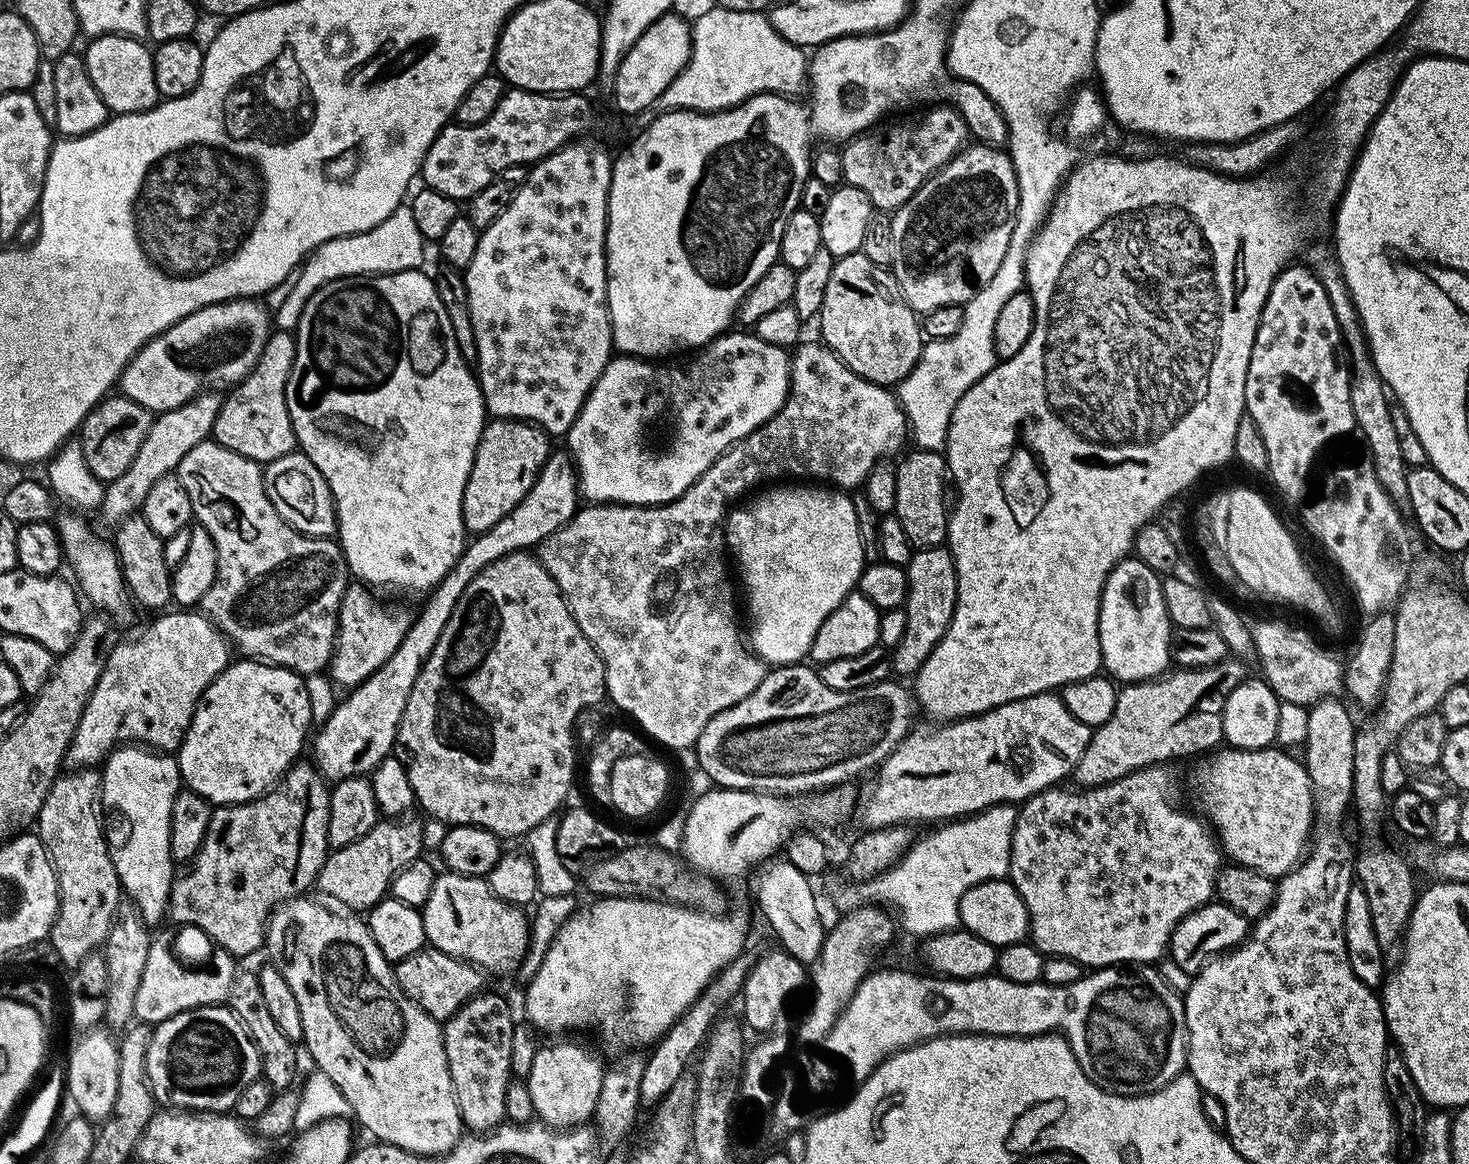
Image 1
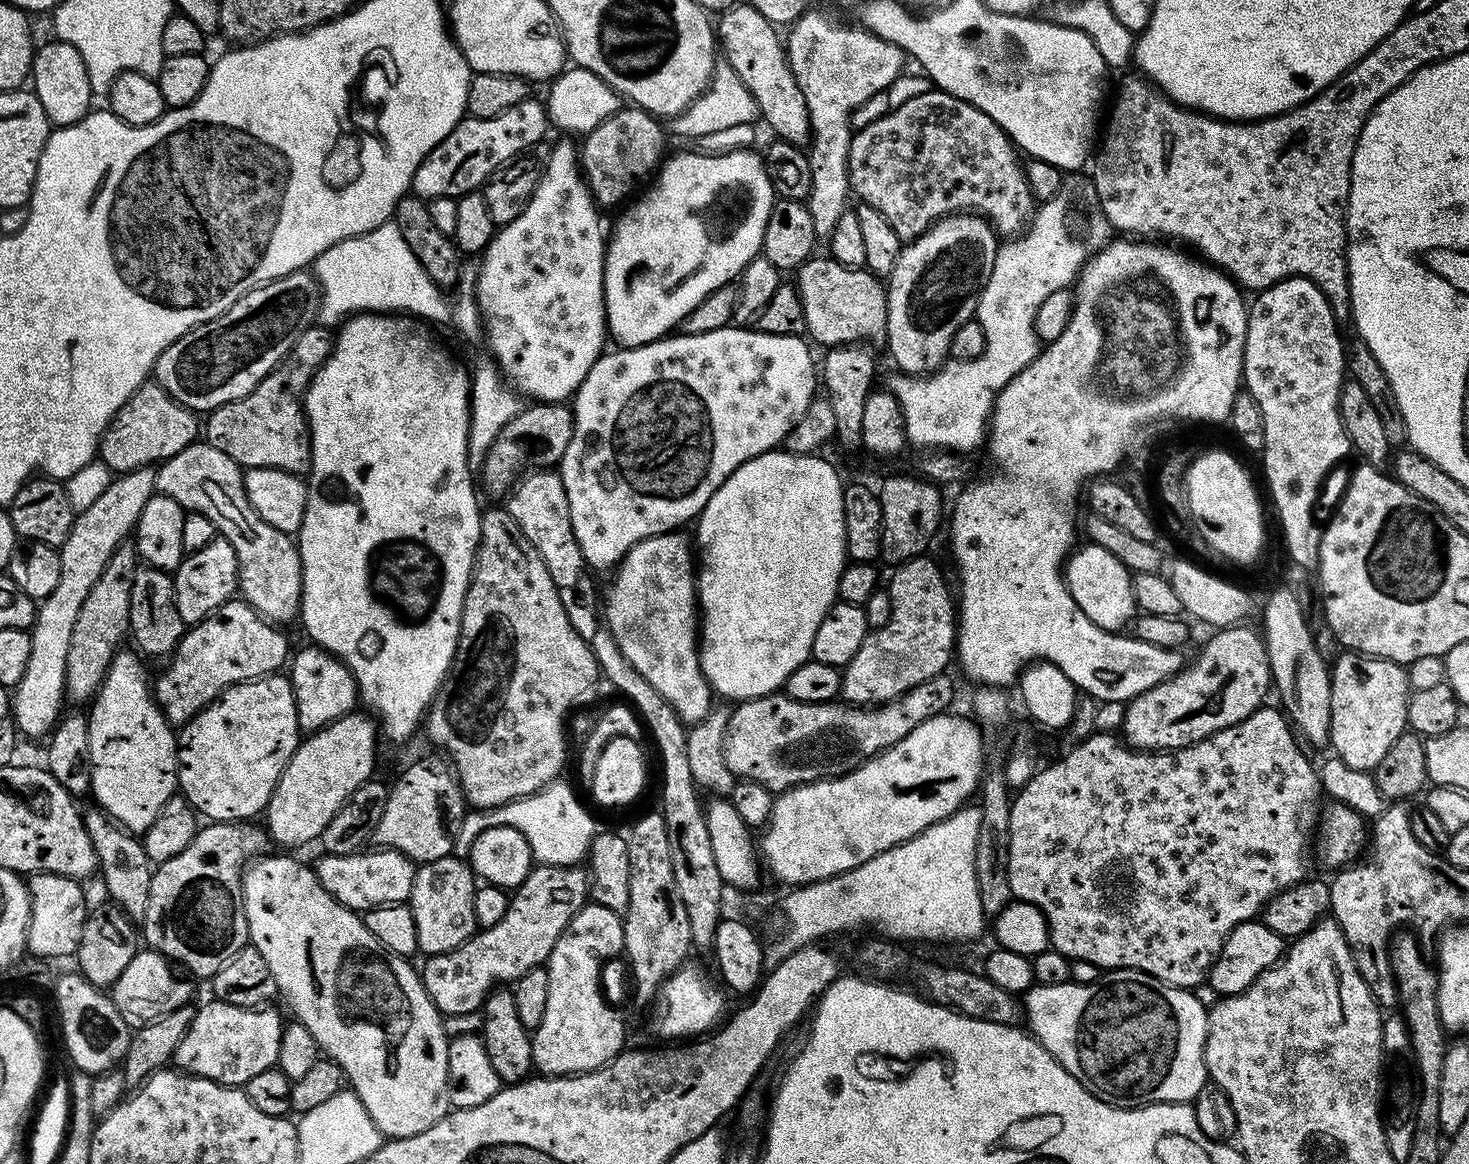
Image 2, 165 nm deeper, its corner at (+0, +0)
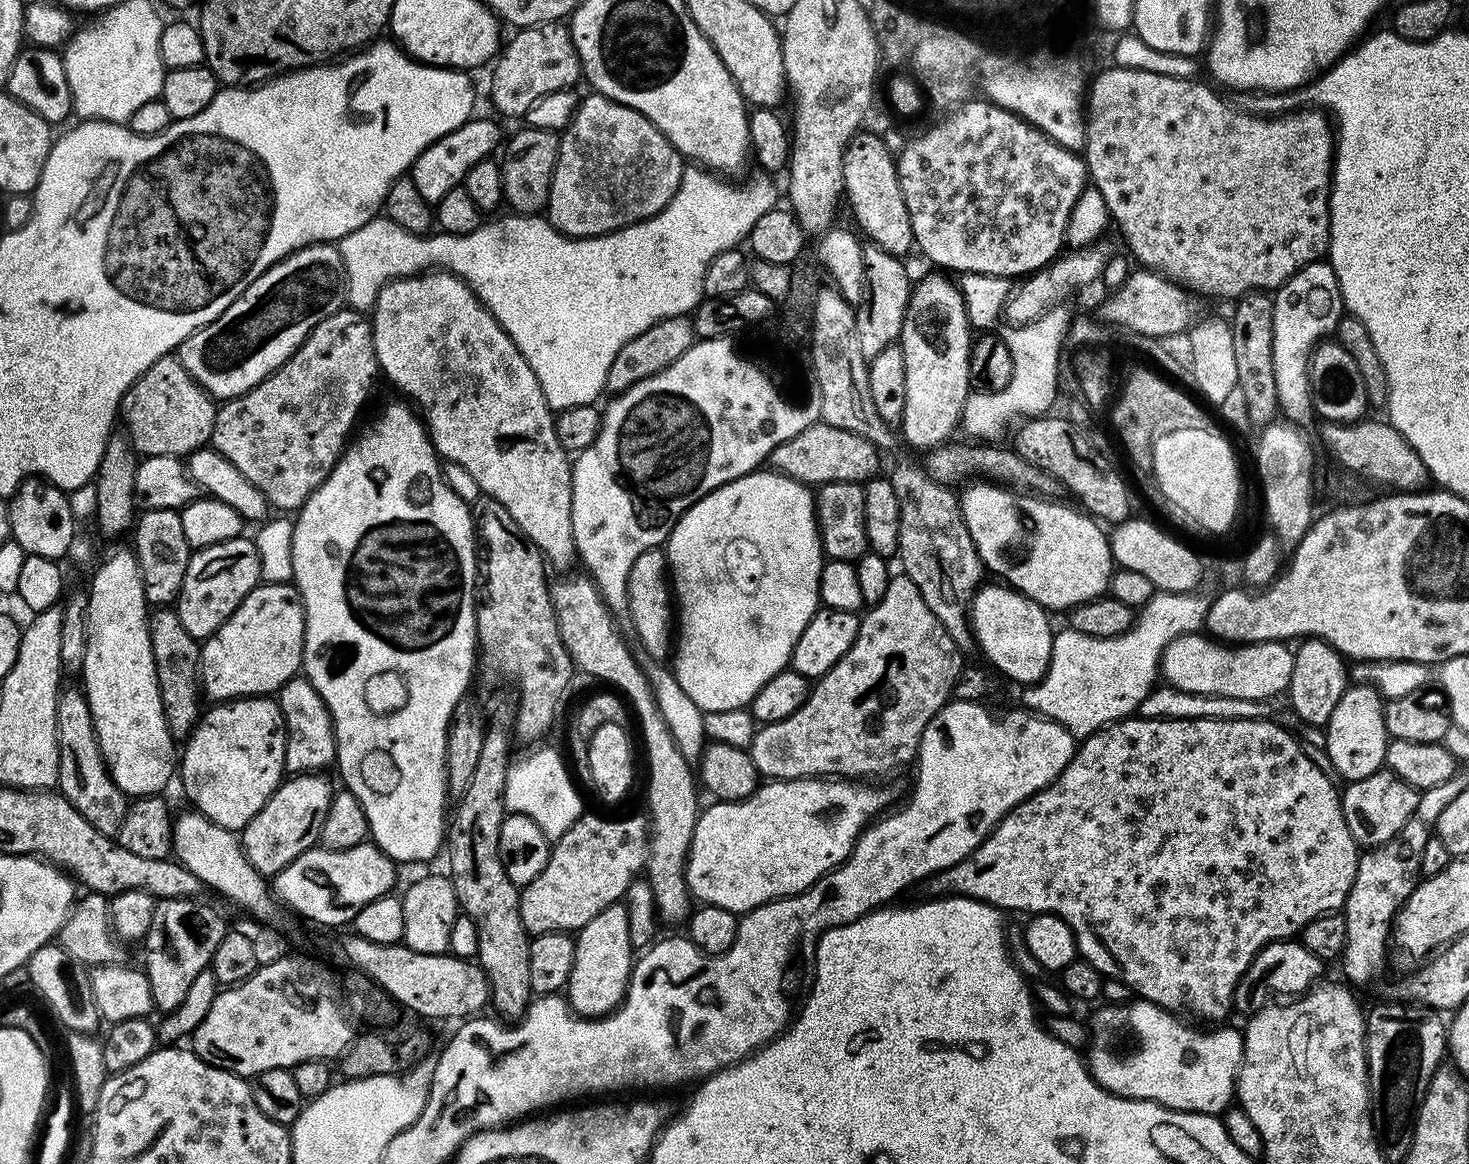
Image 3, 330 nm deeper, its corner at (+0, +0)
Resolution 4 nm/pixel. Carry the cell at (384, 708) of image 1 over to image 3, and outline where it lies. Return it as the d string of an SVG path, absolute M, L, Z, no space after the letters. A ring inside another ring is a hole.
M296 774L276 787L276 792L262 806L260 813L242 829L244 853L266 878L275 877L294 858L320 839L326 810L330 810L334 785L324 774Z

